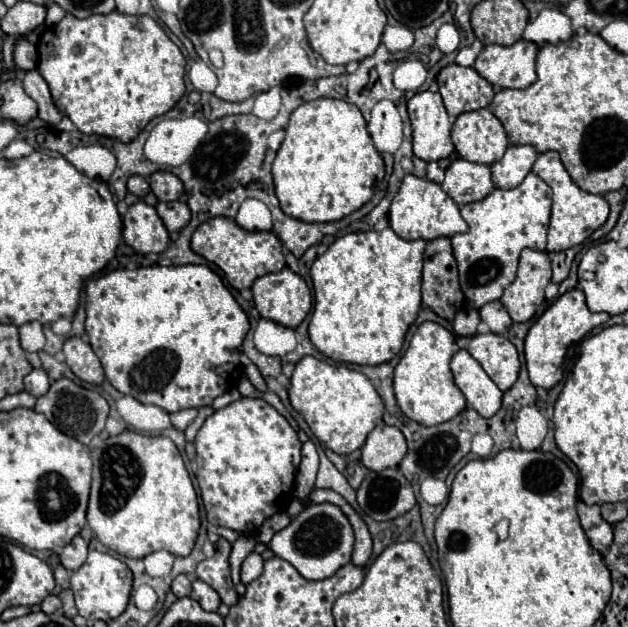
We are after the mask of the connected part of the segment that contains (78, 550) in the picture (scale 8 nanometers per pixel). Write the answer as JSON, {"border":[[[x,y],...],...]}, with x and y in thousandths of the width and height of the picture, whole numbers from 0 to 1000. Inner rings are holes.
{"border":[[[119,855],[94,884],[94,893],[97,900],[110,909],[110,912],[119,912],[123,906],[132,903],[132,896],[139,893],[139,864],[129,858],[129,855]]]}

